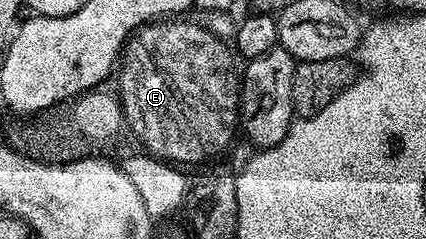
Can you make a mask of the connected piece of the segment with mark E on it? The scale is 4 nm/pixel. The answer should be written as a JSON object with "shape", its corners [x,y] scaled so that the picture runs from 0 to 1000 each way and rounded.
{"shape":[[[408,71],[408,105],[392,105],[385,79],[354,92],[340,109],[331,109],[303,163],[293,176],[293,192],[284,218],[277,264],[277,305],[282,289],[282,322],[277,331],[277,410],[286,435],[289,502],[293,527],[315,556],[317,573],[329,590],[336,623],[345,644],[399,682],[430,690],[427,682],[469,682],[484,665],[493,665],[516,644],[540,598],[549,548],[556,552],[561,519],[561,435],[563,435],[563,364],[549,364],[549,314],[540,297],[540,255],[531,213],[488,146],[474,138],[474,155],[488,155],[484,172],[460,172],[441,146],[446,130],[437,130],[437,105],[413,105],[413,71]]]}

